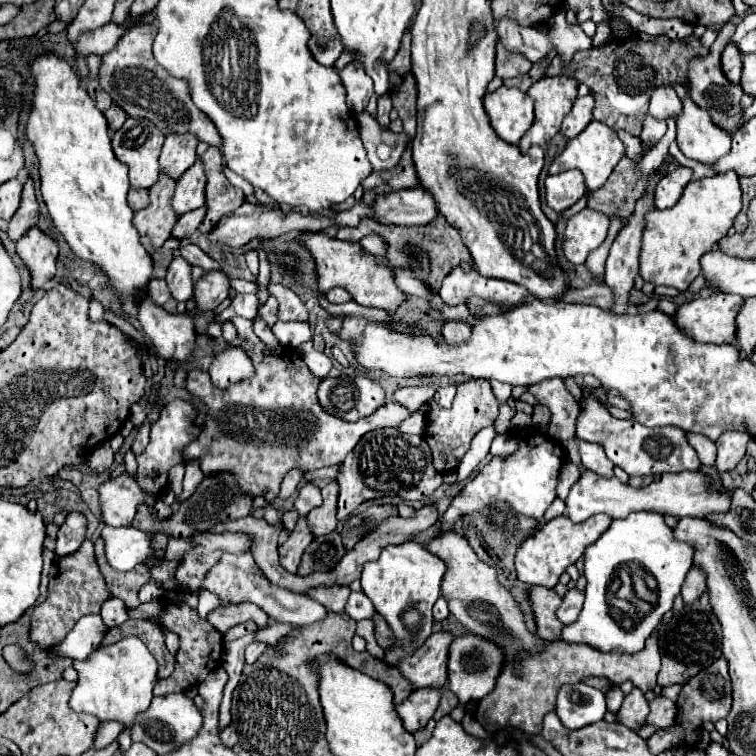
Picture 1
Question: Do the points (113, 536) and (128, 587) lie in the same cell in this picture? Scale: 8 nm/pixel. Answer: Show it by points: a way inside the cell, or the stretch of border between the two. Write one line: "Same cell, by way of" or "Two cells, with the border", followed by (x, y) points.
Two cells, with the border (101, 537), (104, 539), (104, 543), (106, 543), (107, 562), (112, 569), (121, 572), (135, 570)

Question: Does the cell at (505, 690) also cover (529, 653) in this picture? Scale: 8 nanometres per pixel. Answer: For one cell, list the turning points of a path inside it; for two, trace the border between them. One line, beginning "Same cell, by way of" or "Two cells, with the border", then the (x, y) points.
Same cell, by way of (510, 668)

